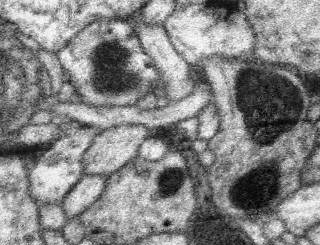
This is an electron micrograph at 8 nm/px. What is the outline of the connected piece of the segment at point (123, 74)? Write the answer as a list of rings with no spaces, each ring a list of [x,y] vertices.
[[[124,18],[97,20],[79,30],[68,44],[57,52],[67,82],[71,85],[72,93],[75,93],[75,97],[72,97],[74,100],[94,107],[134,106],[140,99],[144,99],[146,94],[154,92],[156,87],[152,86],[152,82],[160,81],[160,73],[158,68],[154,67],[153,58],[142,48],[135,25],[134,20]]]

